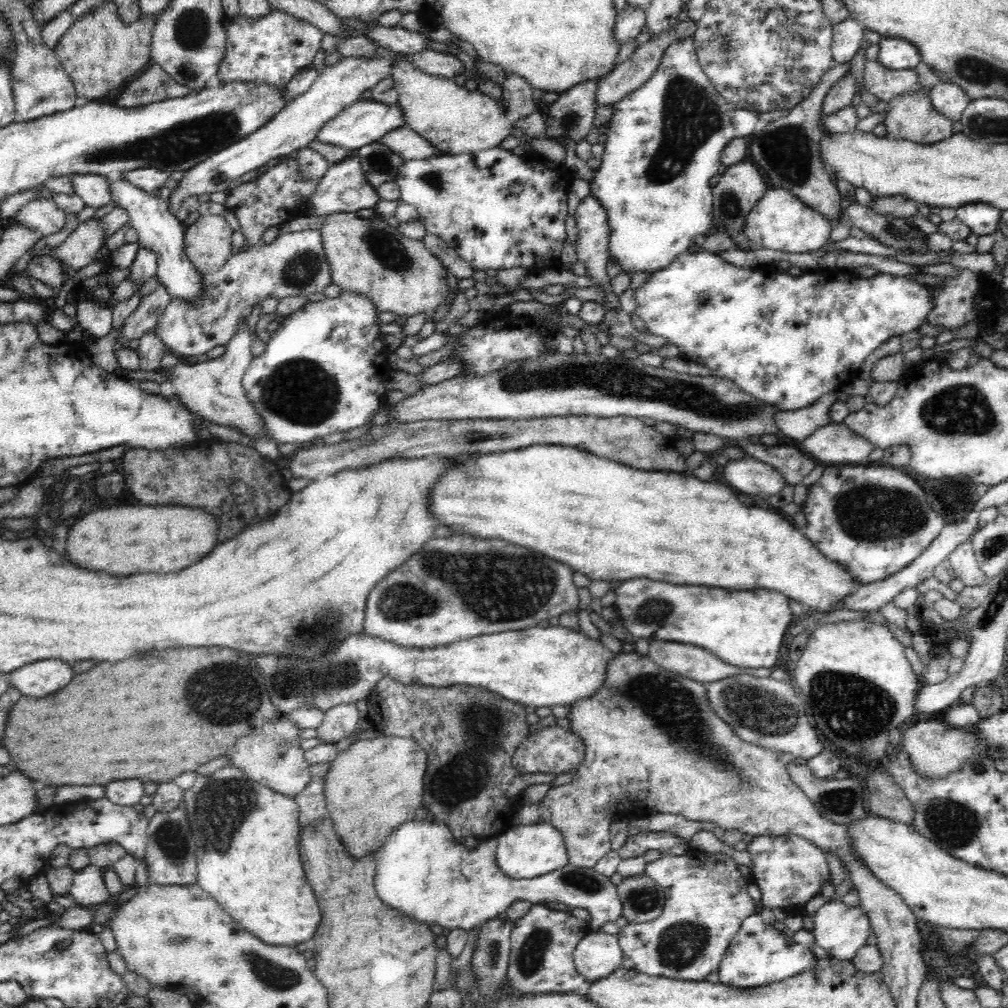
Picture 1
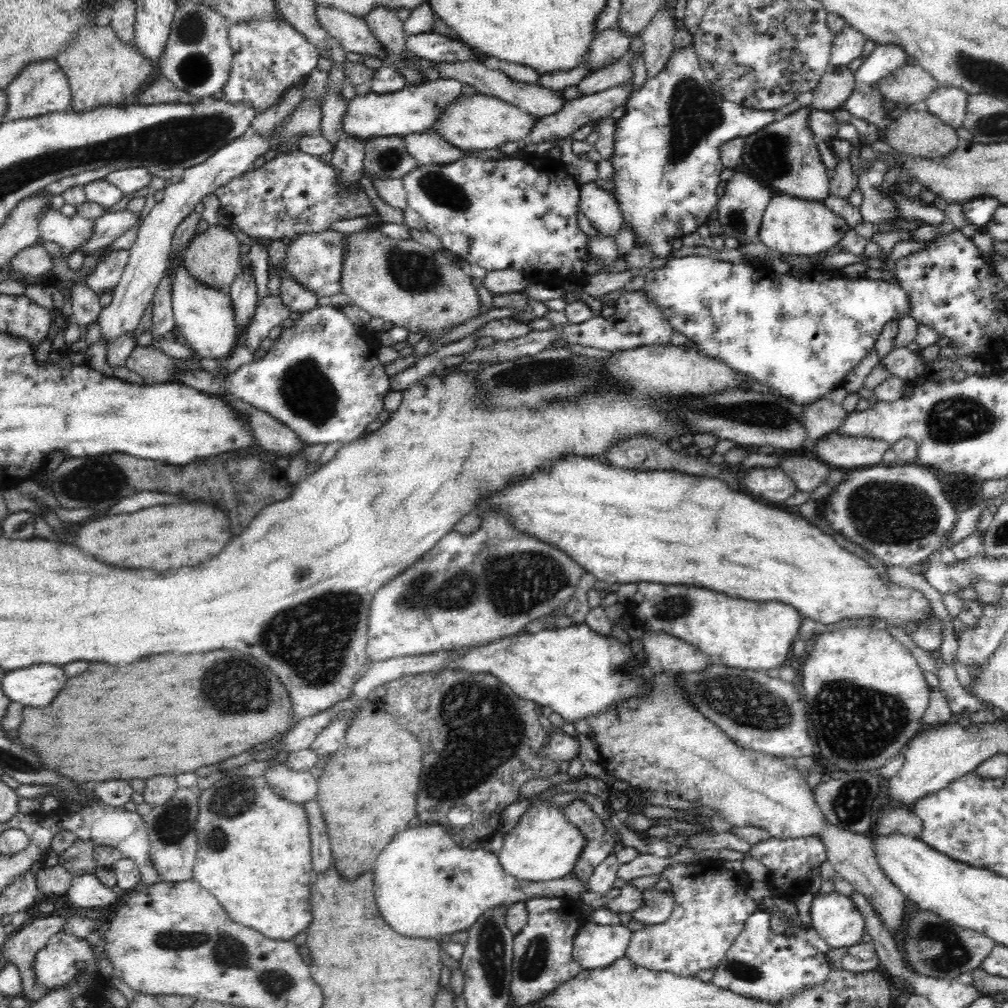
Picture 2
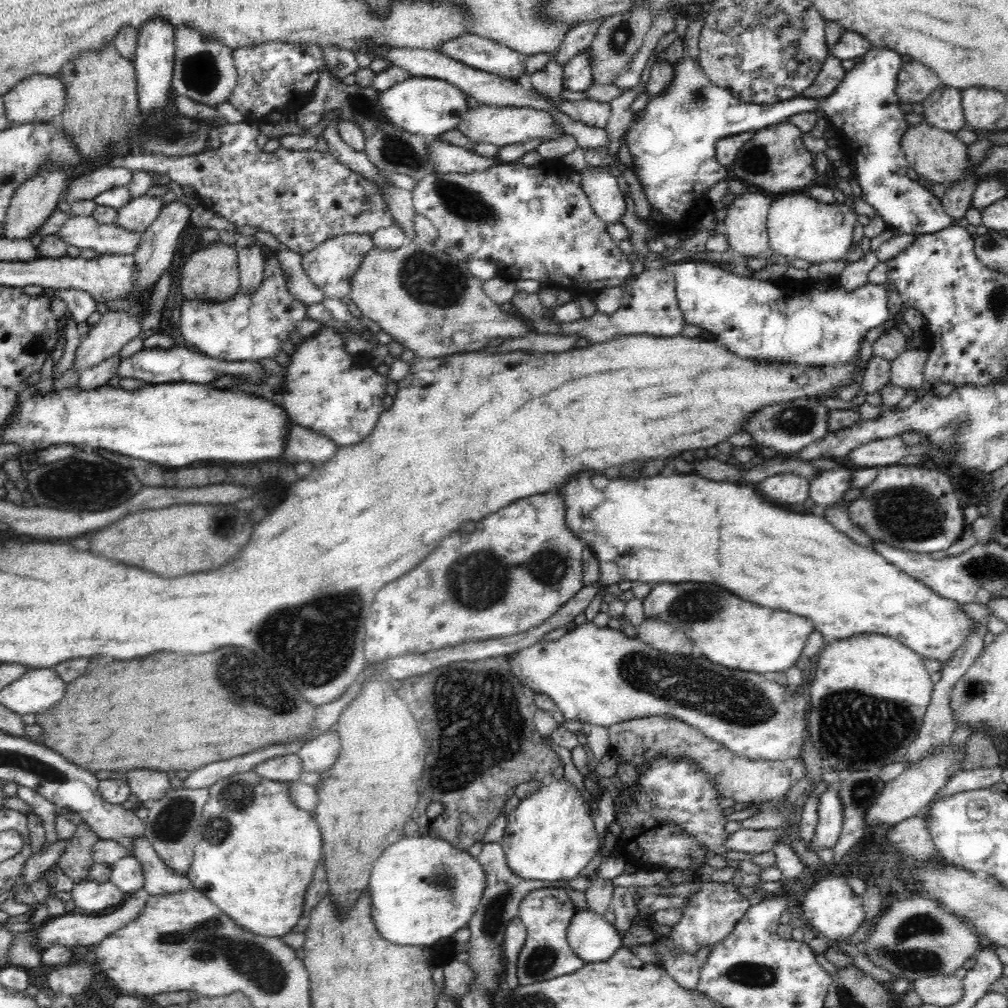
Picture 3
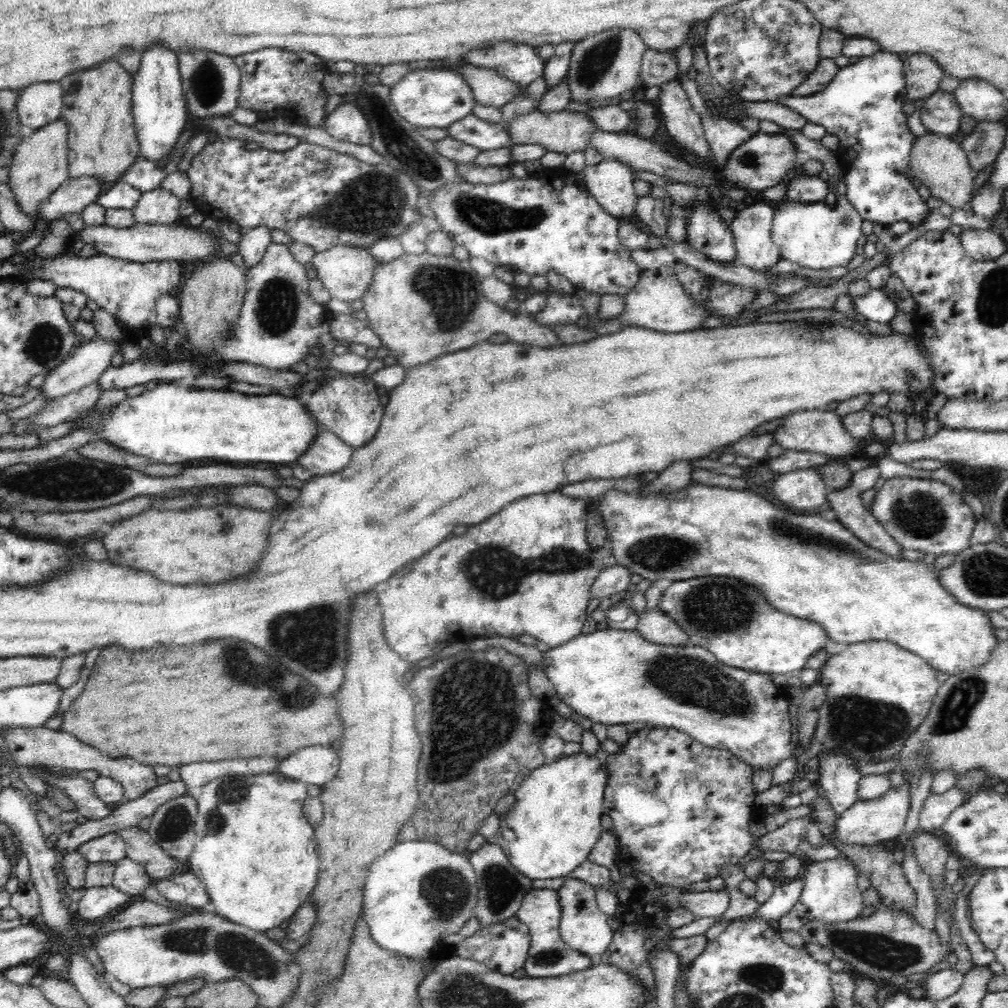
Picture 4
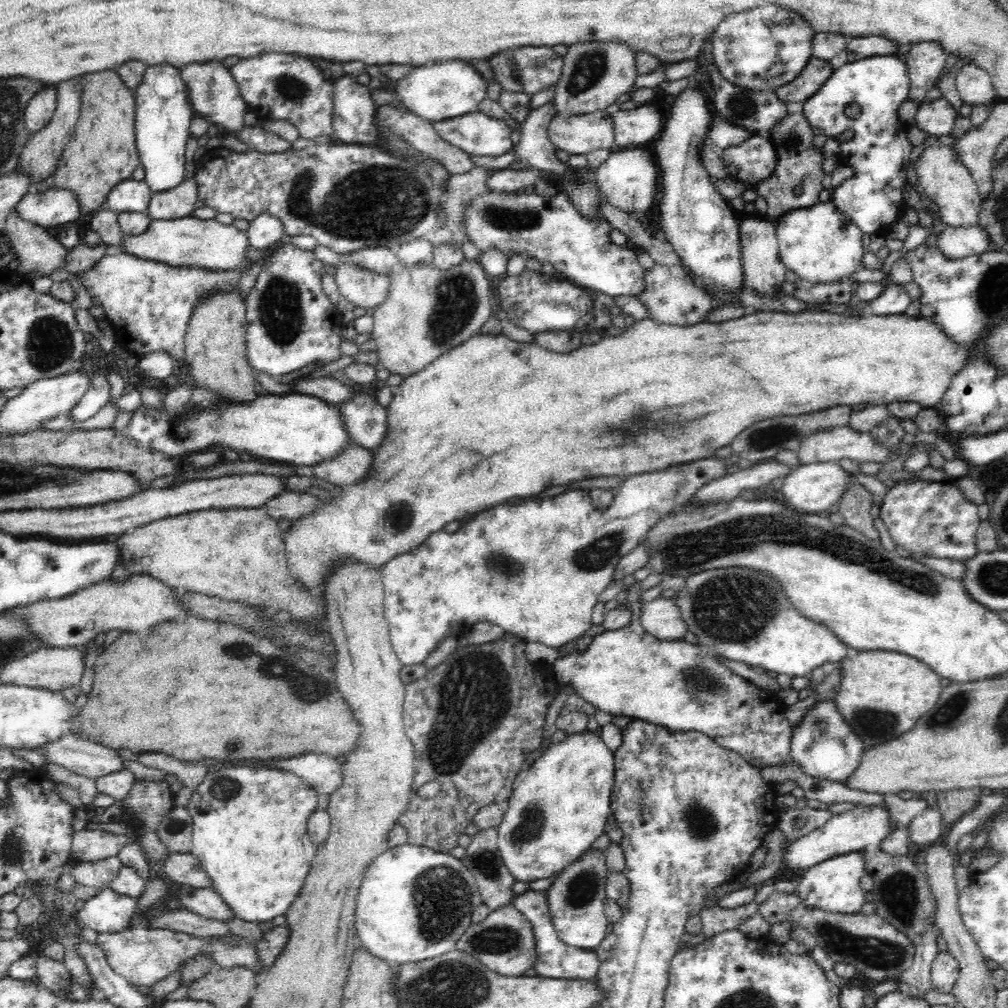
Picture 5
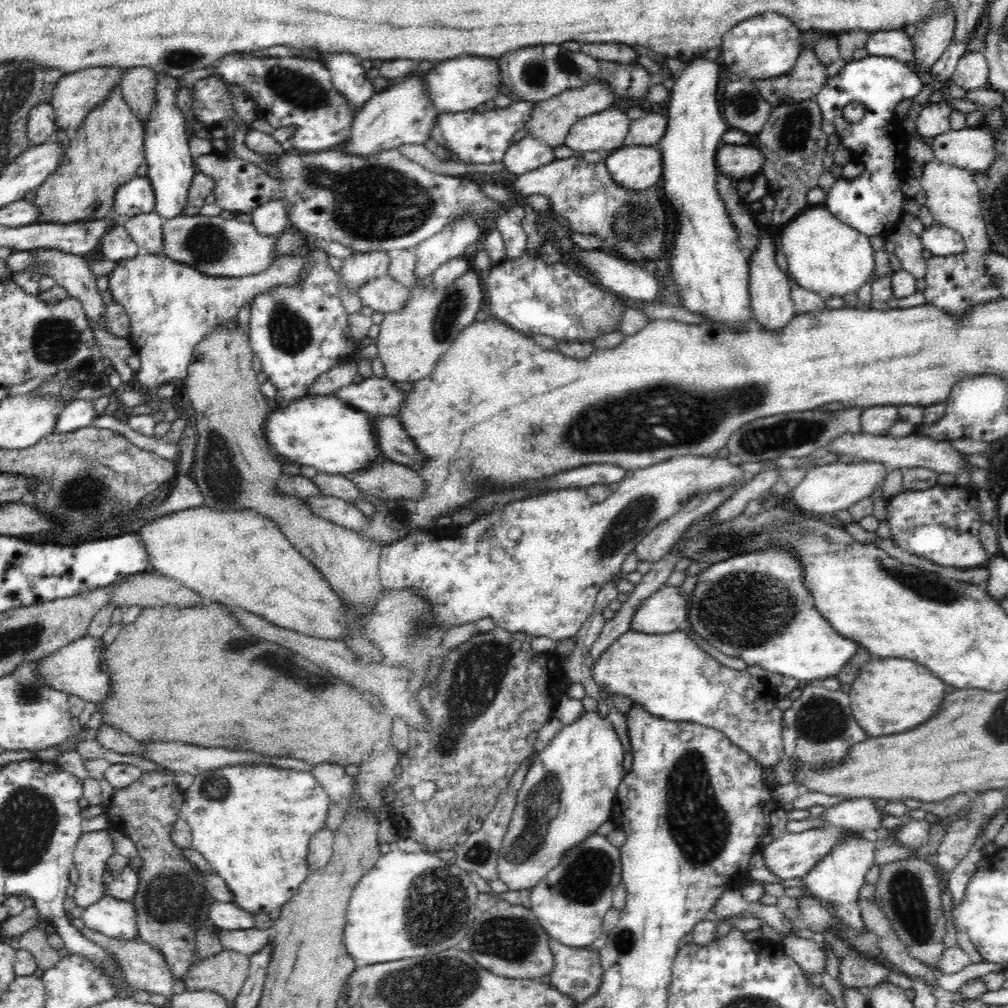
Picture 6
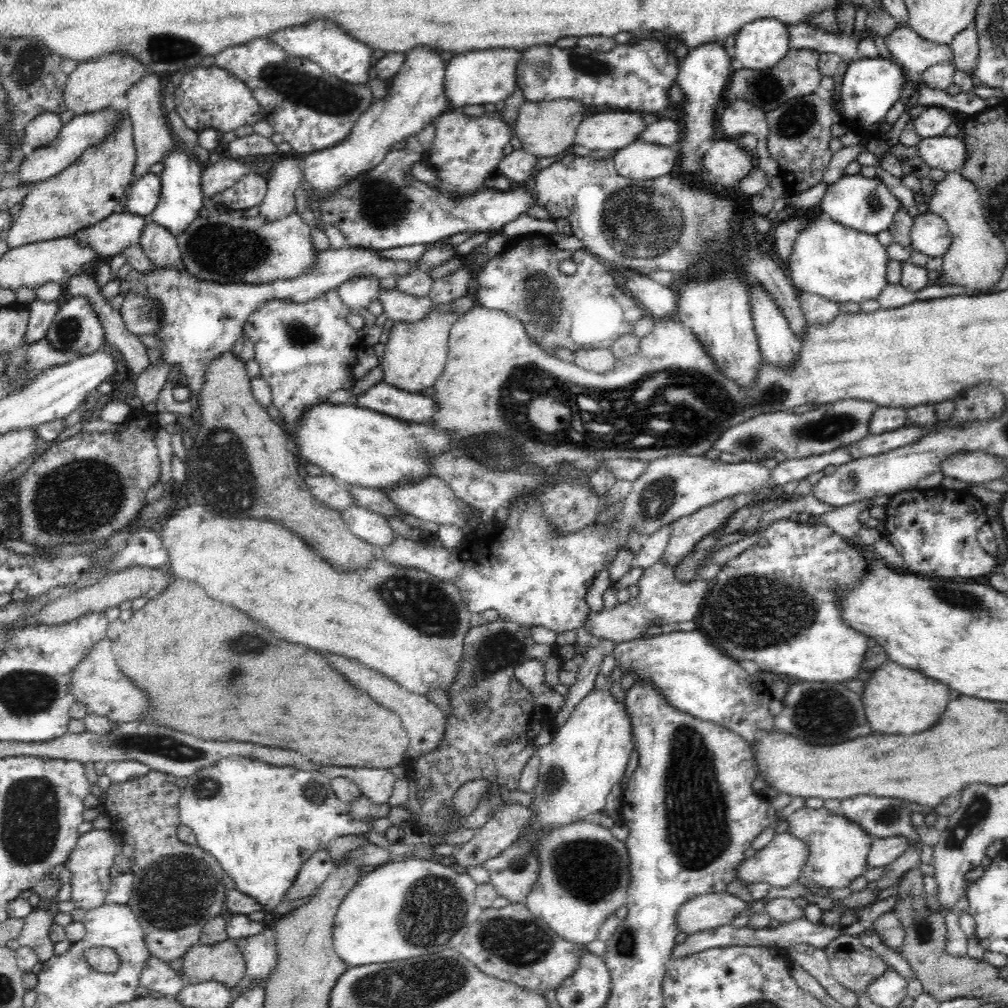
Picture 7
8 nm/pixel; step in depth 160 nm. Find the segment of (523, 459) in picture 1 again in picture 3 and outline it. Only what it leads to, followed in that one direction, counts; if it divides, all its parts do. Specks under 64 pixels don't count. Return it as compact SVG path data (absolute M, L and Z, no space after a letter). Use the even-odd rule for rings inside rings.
M668 470L654 476L640 476L638 480L622 480L622 477L606 477L604 474L576 474L576 478L568 480L556 491L562 493L562 499L566 501L566 525L570 531L574 532L578 539L582 539L584 546L590 547L592 553L598 558L600 563L600 573L604 584L619 584L624 580L632 582L655 584L660 583L681 583L681 582L712 582L718 586L724 586L738 594L740 598L754 602L764 608L792 612L798 616L806 617L814 621L816 630L819 630L824 638L825 644L834 640L844 640L856 634L880 634L889 636L894 640L899 640L910 650L923 658L937 660L939 664L946 664L954 652L960 648L960 644L966 640L966 636L972 632L974 621L968 616L966 611L962 611L961 604L955 600L948 600L934 590L916 580L913 576L906 574L894 564L887 562L874 549L864 547L846 534L836 530L836 528L822 516L810 514L796 514L788 512L782 507L773 506L768 503L758 491L748 485L736 486L737 483L725 483L714 481L692 473L676 473Z

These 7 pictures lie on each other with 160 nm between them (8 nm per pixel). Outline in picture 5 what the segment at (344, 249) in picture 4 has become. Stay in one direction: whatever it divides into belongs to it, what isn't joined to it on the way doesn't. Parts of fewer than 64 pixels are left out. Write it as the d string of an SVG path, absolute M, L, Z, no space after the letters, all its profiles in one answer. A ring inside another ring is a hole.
M338 264L334 281L340 297L348 304L364 309L377 308L390 293L390 278L360 268L355 264Z

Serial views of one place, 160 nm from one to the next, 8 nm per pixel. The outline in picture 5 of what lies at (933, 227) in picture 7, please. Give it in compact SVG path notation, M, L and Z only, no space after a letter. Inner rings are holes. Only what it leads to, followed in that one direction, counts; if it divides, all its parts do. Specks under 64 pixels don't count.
M950 226L938 235L936 246L944 256L963 259L988 250L991 240L980 226Z

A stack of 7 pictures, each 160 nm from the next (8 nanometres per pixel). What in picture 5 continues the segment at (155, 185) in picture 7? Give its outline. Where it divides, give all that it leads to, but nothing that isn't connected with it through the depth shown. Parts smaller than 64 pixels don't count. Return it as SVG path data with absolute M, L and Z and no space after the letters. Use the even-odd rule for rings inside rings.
M123 180L110 191L104 208L117 213L146 211L152 194L145 180Z

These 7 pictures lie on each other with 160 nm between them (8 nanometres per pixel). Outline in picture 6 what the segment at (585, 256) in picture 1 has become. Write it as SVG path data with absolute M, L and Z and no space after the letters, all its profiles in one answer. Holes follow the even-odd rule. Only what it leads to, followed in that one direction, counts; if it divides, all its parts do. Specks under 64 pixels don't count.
M623 145L604 160L616 183L636 191L660 187L662 153L657 146Z

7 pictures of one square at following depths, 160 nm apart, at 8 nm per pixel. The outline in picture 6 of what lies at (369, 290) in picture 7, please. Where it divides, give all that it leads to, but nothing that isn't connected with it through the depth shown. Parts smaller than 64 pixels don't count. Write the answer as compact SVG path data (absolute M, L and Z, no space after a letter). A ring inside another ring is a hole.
M385 250L354 253L343 262L341 282L350 289L358 291L364 284L387 276L392 254Z

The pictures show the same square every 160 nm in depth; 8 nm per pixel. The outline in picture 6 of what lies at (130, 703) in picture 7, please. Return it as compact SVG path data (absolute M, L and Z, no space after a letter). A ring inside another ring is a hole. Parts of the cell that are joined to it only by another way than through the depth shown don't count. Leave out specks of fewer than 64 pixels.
M84 635L64 648L50 653L48 656L36 661L36 675L42 677L50 687L65 692L69 696L76 696L88 702L94 702L100 706L112 692L110 686L110 673L105 670L102 656L102 637Z

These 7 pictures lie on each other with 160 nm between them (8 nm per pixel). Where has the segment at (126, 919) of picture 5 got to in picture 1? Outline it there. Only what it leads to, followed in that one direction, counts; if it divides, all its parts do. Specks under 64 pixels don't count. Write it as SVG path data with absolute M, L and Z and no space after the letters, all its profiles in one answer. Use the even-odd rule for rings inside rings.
M91 864L75 871L72 886L67 896L74 899L76 906L98 907L107 902L110 894L103 881L103 869Z

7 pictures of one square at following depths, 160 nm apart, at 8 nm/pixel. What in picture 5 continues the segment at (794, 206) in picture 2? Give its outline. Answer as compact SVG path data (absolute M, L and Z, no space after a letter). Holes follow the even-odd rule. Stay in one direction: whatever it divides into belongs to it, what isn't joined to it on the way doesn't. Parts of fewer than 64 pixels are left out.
M832 201L819 202L808 208L798 208L782 215L776 220L776 234L779 240L779 255L786 270L792 270L796 278L808 281L811 285L828 282L844 282L862 266L862 256L867 249L862 245L864 233L845 214L832 204Z

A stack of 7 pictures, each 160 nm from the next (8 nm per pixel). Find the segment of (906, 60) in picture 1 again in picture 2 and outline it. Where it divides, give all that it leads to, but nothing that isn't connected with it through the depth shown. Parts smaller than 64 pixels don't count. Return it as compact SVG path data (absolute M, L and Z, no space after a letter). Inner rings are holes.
M878 44L874 50L862 62L862 65L855 72L855 85L852 94L845 100L842 108L848 110L852 116L862 118L870 124L875 124L879 130L879 140L884 141L884 132L890 124L892 118L888 116L888 109L884 105L884 96L878 91L879 83L886 77L898 70L901 66L906 65L908 55L903 48L897 44Z

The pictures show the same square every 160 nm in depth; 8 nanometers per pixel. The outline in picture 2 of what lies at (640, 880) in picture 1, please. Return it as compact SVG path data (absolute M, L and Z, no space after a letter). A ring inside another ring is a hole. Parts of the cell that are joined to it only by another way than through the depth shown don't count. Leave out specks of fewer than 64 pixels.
M661 878L653 888L643 890L645 906L631 912L634 920L639 920L645 925L660 924L668 920L675 906L675 896L671 892L671 886L670 881Z

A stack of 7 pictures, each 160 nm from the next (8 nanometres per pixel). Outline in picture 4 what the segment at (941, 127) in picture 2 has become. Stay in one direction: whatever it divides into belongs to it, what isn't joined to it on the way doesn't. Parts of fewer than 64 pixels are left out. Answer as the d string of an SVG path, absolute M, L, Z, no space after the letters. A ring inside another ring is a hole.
M930 132L924 136L918 136L910 150L909 165L914 176L921 180L922 186L930 190L931 196L951 206L953 210L970 208L973 200L974 178L978 176L978 173L972 169L961 143L950 139L950 136Z

